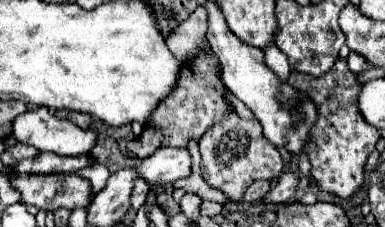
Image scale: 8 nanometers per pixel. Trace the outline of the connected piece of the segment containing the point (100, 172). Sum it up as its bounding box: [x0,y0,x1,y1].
[77,162,111,196]

